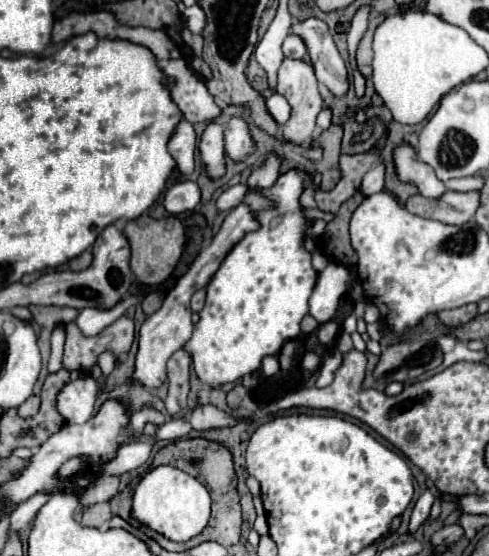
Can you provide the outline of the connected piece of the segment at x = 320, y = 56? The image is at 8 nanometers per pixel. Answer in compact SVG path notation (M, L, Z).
M316 17L294 19L290 33L304 41L318 83L326 85L336 97L342 97L348 91L348 73L328 25Z

